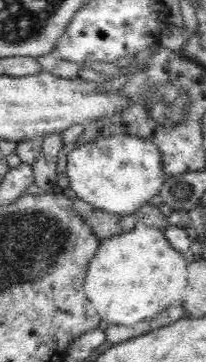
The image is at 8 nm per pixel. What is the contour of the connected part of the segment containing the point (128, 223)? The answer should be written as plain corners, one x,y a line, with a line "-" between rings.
77,197
73,200
73,208
84,217
85,224
91,227
99,241
117,234
129,233
135,225
135,217
132,214
121,217
119,221
118,214
106,212

